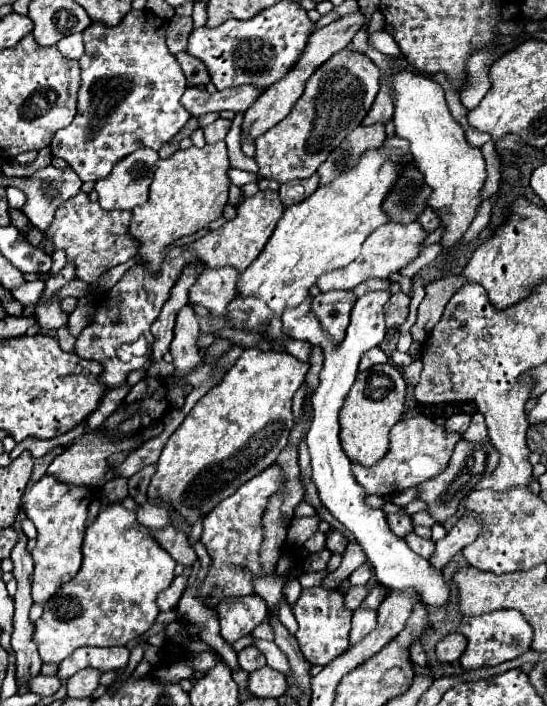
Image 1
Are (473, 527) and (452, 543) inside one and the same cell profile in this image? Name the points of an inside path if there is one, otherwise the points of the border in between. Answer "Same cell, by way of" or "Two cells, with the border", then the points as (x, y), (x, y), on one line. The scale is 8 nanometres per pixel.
Same cell, by way of (462, 535)

